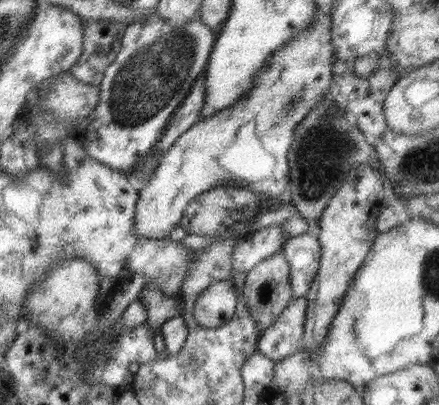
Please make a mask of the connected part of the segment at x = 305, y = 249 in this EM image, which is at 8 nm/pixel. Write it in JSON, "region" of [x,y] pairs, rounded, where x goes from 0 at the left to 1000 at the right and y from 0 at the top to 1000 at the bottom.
{"region":[[[697,573],[658,585],[638,622],[661,654],[665,738],[697,731],[729,657],[729,600]]]}

